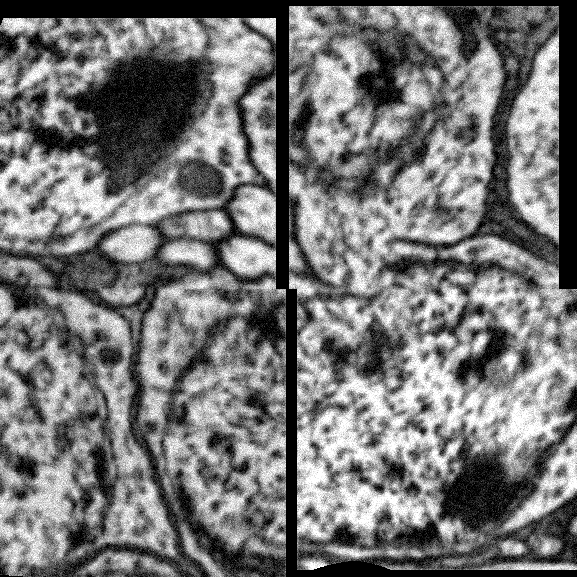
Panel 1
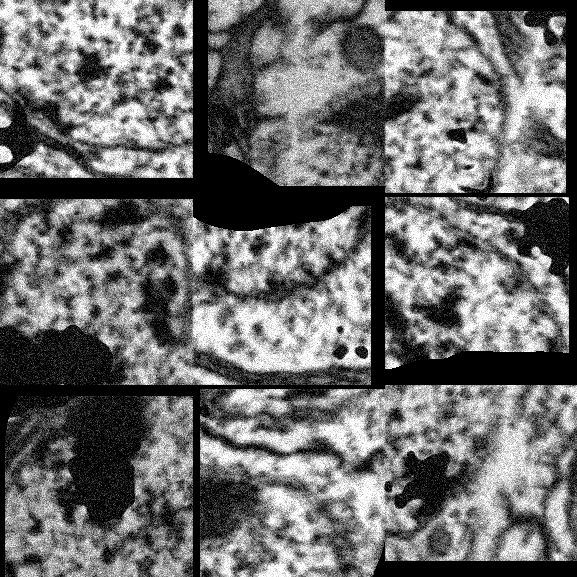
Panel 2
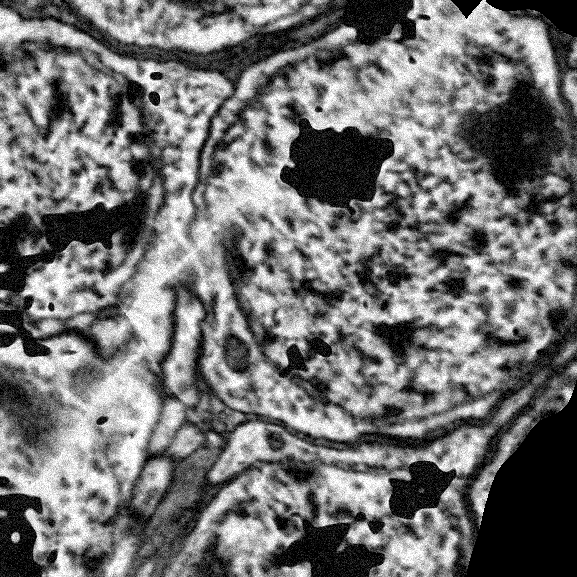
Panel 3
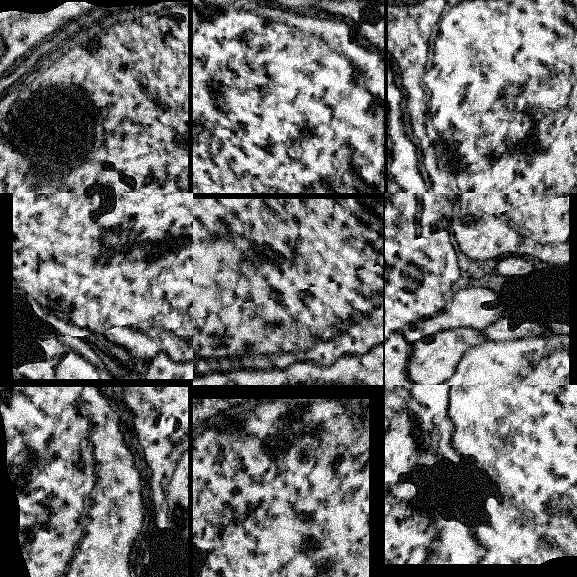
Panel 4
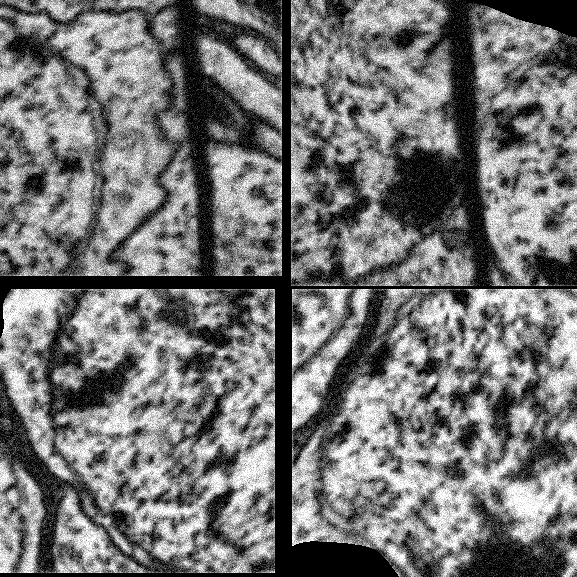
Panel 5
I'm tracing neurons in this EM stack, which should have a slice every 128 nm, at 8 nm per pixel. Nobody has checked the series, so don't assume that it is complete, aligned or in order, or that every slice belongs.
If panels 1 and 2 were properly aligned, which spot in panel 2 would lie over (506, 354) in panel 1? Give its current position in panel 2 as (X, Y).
(400, 87)

